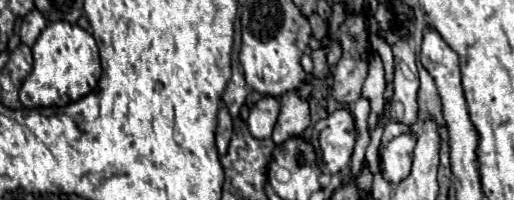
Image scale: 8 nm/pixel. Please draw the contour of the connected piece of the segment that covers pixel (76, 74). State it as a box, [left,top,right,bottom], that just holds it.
[20,21,102,107]

